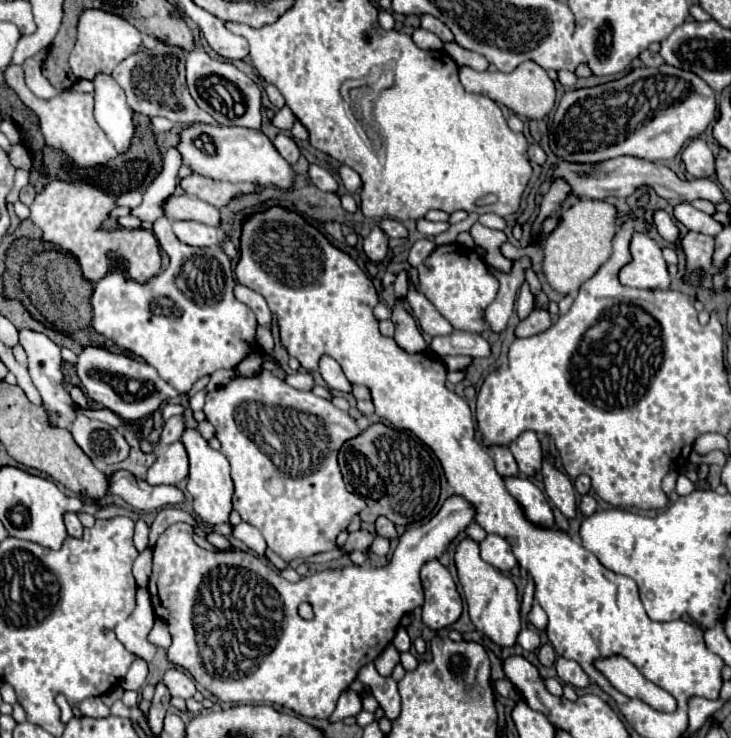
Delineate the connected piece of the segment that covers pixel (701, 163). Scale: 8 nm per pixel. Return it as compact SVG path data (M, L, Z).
M699 138L687 144L687 148L681 152L681 162L685 164L685 170L695 178L711 178L715 174L713 154L709 146Z

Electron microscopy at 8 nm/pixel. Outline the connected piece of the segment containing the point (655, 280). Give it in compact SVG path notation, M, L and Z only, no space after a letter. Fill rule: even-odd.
M635 232L629 244L631 262L619 270L619 282L631 288L667 290L669 272L659 244L645 232Z

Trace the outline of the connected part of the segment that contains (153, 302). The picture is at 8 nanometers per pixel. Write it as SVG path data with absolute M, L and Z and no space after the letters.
M165 216L153 222L153 234L171 260L163 272L163 286L145 286L125 278L123 270L111 270L95 284L91 296L93 328L141 356L165 382L185 394L199 378L219 368L235 368L257 348L257 320L253 310L233 296L231 260L219 246L193 248L179 242Z

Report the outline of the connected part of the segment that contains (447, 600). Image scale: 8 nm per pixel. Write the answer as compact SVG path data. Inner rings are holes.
M429 560L421 568L421 582L425 590L423 624L431 630L453 624L463 612L463 602L449 570L439 560Z

